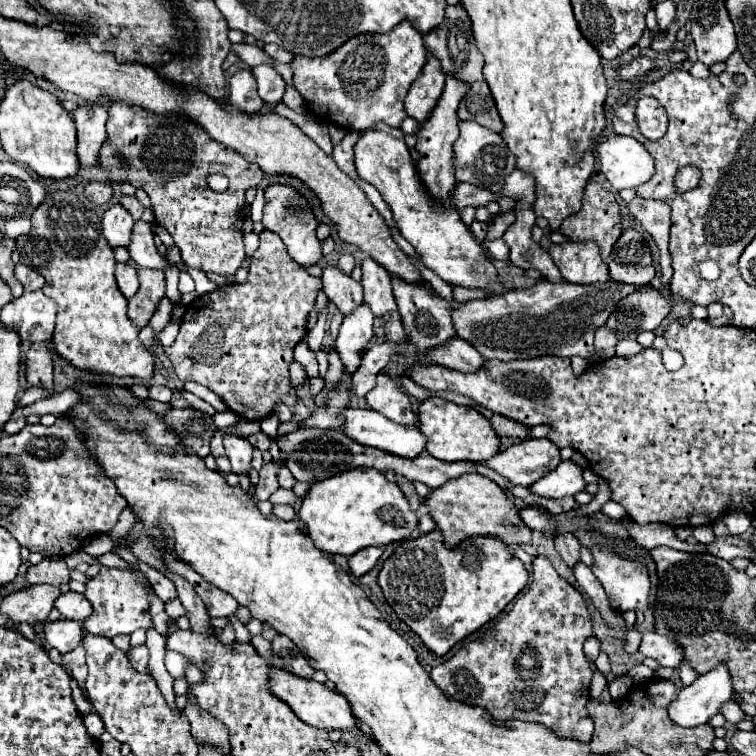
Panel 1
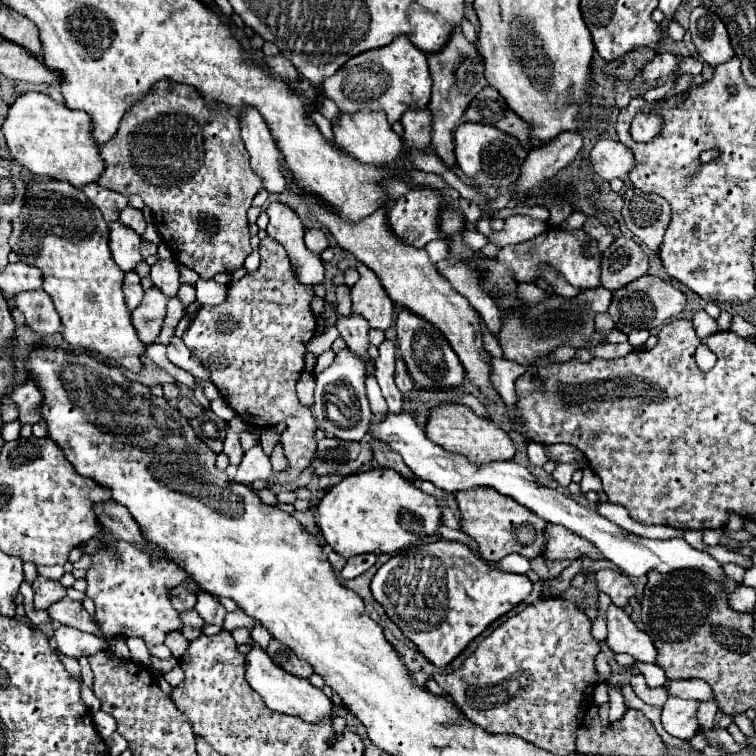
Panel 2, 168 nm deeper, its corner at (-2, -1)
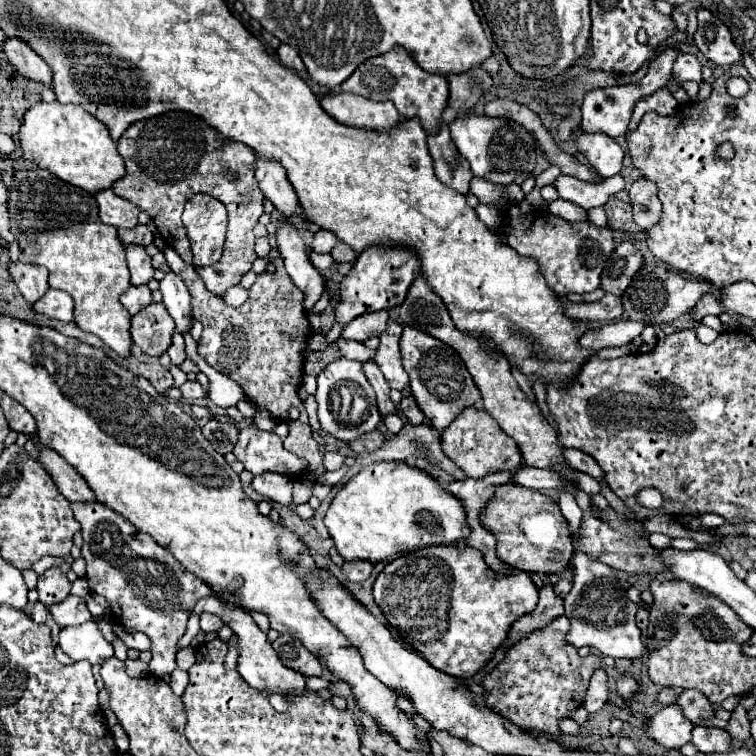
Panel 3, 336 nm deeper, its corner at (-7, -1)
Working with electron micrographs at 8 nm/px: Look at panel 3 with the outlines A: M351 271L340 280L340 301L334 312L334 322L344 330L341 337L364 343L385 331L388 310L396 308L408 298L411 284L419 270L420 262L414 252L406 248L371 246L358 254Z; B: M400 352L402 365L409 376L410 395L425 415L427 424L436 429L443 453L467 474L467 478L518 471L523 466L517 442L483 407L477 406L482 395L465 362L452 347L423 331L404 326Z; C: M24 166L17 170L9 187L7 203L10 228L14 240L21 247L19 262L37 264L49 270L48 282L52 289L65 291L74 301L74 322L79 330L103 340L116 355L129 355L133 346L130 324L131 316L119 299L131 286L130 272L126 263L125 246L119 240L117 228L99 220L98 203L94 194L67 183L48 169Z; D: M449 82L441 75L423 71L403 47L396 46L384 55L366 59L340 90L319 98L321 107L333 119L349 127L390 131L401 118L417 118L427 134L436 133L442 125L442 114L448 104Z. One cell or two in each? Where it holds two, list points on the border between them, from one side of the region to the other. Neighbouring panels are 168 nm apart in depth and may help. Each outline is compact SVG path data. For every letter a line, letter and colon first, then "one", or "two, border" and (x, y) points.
A: two, border (387, 310), (381, 309), (363, 313), (353, 318), (344, 328)
B: two, border (476, 406), (465, 408), (439, 435)
C: one
D: two, border (340, 90), (361, 94), (371, 100), (389, 99), (402, 117)

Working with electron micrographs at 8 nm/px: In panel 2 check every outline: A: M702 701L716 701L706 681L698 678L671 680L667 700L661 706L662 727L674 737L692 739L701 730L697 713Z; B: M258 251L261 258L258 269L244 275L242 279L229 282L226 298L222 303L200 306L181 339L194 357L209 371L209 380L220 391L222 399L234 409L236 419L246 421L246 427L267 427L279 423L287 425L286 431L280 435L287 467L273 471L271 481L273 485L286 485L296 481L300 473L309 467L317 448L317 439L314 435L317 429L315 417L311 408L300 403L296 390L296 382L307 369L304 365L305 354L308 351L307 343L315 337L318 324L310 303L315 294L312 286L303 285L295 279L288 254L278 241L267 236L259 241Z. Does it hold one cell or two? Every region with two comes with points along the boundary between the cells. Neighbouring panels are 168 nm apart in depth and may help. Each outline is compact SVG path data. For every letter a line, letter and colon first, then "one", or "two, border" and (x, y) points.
A: two, border (667, 694), (674, 694), (686, 699), (697, 699), (700, 702)
B: one

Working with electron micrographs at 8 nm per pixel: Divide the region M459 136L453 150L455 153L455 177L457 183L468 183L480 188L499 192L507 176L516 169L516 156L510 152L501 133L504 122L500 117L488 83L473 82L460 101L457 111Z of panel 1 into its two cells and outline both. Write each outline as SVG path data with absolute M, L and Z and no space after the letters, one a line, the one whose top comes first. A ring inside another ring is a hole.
M473 82L460 101L457 111L459 121L475 121L492 132L502 133L504 122L500 117L488 83Z
M459 121L459 136L453 150L457 183L468 183L499 192L507 176L516 169L516 156L508 149L501 133L492 132L475 121Z

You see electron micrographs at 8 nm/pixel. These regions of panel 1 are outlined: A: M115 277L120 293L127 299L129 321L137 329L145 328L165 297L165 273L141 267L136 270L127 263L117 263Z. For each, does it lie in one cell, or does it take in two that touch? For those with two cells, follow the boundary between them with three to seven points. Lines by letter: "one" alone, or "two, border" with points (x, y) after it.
A: two, border (137, 270), (138, 289), (127, 299)

